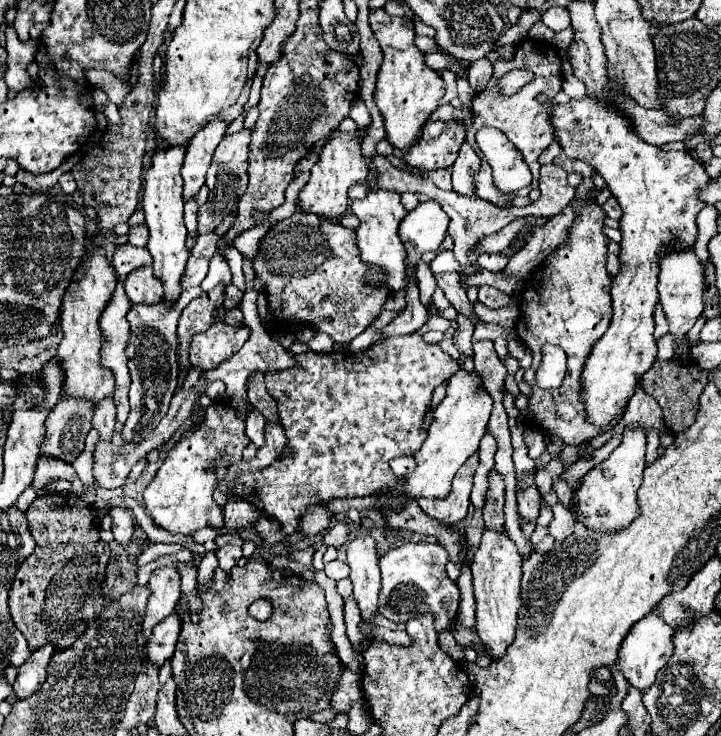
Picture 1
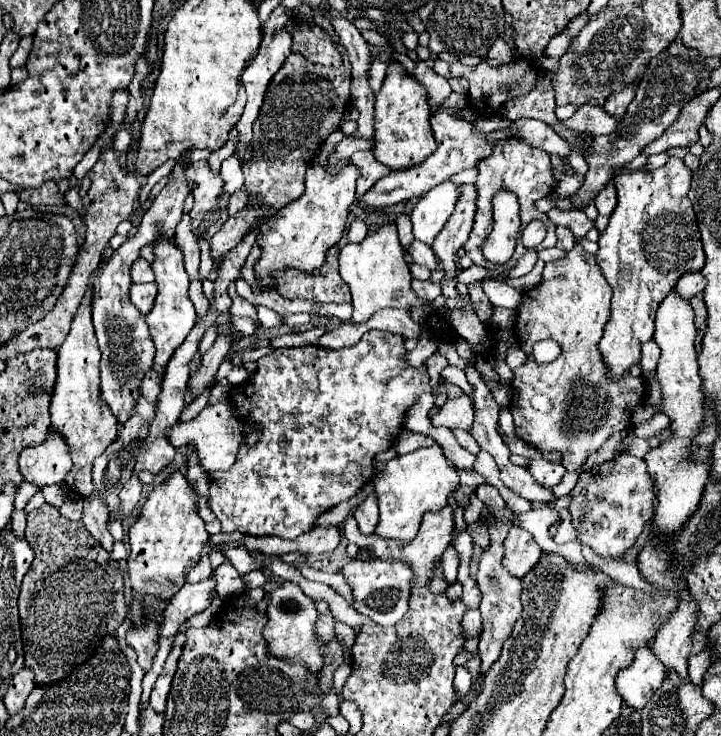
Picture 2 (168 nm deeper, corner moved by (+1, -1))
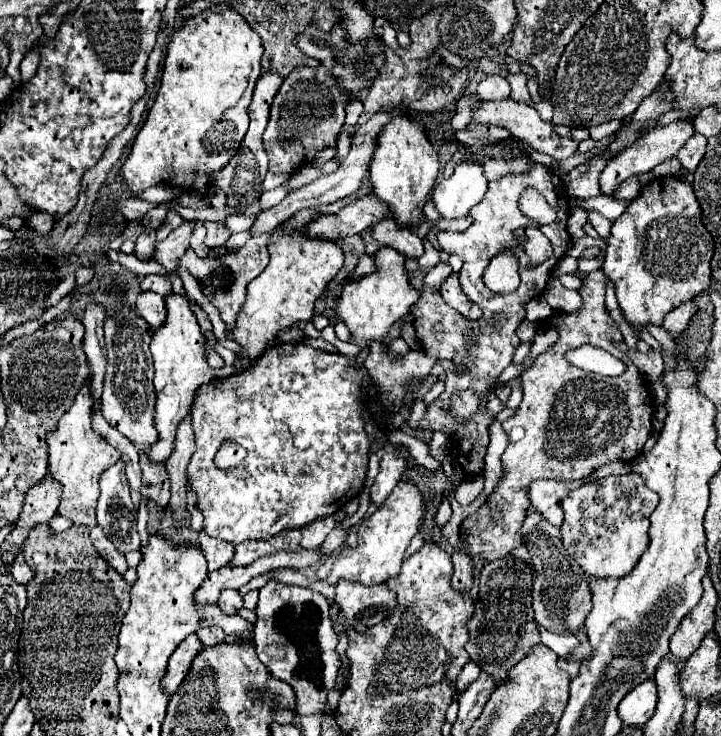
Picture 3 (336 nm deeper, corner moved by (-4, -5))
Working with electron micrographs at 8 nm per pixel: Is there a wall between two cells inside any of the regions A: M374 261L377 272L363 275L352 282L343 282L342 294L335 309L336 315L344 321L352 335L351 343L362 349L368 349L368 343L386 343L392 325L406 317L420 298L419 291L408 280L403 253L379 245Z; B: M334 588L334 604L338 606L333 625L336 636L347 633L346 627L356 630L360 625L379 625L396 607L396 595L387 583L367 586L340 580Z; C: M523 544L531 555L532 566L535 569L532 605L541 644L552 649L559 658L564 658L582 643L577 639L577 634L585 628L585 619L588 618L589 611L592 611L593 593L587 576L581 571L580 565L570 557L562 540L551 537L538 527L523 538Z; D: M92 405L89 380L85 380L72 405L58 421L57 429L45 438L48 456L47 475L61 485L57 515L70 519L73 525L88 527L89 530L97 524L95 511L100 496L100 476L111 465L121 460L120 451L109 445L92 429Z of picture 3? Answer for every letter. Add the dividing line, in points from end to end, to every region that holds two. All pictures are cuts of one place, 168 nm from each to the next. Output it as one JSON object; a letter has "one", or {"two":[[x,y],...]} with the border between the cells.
{"A":"one","B":"one","C":{"two":[[538,624],[554,633],[574,634],[576,636]]},"D":"one"}

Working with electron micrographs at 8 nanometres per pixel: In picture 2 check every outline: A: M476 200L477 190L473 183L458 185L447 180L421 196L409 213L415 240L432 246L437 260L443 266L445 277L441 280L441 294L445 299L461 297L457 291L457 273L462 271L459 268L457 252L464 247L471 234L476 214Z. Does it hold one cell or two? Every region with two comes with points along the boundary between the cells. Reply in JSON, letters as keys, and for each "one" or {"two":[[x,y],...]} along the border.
{"A":{"two":[[458,185],[458,197],[452,212],[438,232],[432,245]]}}

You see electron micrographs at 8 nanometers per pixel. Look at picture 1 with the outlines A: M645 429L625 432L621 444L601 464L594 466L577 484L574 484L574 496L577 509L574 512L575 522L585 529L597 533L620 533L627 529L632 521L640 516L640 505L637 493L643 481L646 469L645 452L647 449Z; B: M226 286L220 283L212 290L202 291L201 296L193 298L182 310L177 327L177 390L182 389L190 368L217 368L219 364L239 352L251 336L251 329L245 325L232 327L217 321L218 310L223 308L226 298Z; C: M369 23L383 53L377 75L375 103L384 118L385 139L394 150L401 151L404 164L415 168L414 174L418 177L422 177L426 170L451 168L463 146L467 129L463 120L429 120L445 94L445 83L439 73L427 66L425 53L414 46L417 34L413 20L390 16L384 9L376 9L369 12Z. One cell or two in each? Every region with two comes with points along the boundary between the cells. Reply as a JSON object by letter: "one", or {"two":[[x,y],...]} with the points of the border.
{"A":"one","B":{"two":[[217,321],[202,332],[198,332],[191,339],[188,358],[192,366]]},"C":{"two":[[429,120],[423,125],[419,140],[403,155]]}}

